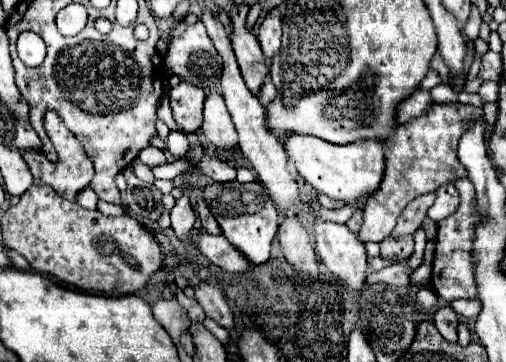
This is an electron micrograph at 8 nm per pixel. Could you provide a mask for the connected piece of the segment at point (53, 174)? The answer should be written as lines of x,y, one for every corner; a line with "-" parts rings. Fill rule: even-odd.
58,125
58,135
60,135
60,141
58,141
58,163
50,163
42,151
38,149
24,149
20,151
26,165
30,167
32,175
34,175
34,185
48,185
52,187
56,193
60,193
64,199
68,201
76,201
76,195
88,187
88,183
92,181
94,177
94,165
90,161
90,157
84,153
84,147
80,145
80,141
66,129
66,125

